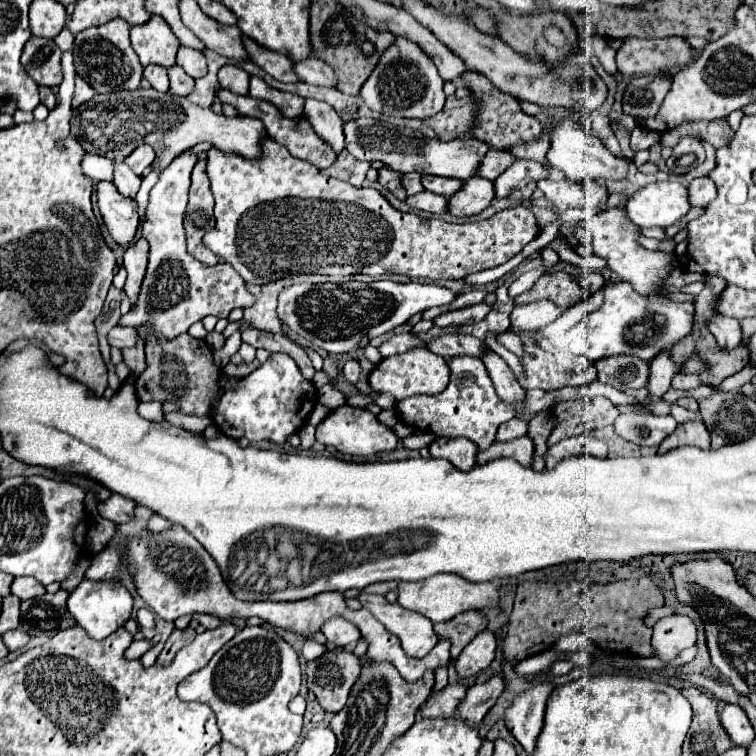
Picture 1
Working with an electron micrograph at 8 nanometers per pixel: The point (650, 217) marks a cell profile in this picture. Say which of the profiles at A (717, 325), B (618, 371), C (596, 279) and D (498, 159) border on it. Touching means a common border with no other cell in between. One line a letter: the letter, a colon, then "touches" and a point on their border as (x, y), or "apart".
A: apart
B: apart
C: apart
D: apart

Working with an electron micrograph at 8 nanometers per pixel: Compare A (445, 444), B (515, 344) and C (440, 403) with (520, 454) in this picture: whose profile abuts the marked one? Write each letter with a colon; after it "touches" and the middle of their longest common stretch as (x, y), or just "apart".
A: touches (476, 456)
B: apart
C: touches (488, 446)

